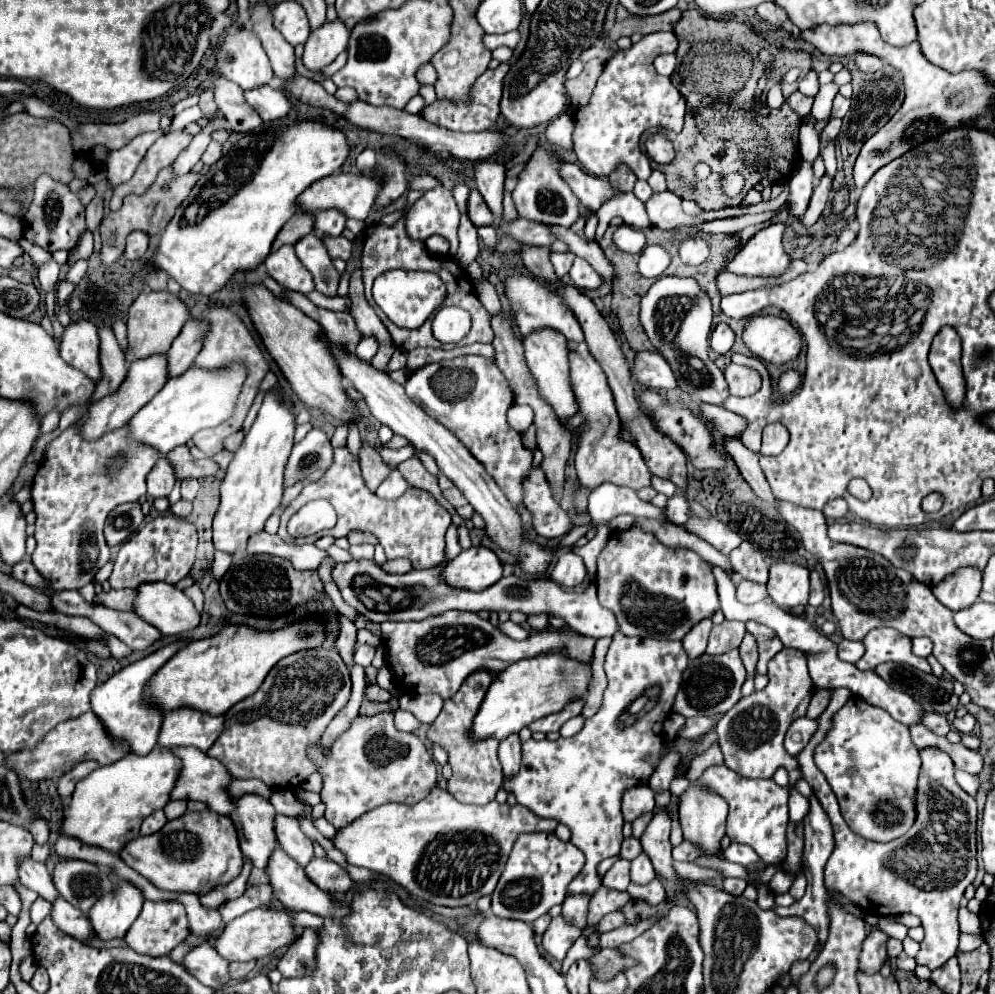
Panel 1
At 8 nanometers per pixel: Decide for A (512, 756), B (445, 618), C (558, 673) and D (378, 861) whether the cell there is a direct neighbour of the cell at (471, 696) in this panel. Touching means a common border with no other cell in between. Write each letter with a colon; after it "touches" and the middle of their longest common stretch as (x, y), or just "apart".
A: touches (499, 760)
B: touches (467, 678)
C: touches (474, 717)
D: touches (465, 802)

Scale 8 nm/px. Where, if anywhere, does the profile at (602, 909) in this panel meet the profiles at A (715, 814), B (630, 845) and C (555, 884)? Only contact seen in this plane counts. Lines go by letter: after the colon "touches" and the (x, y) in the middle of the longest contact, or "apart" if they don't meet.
A: apart
B: apart
C: apart

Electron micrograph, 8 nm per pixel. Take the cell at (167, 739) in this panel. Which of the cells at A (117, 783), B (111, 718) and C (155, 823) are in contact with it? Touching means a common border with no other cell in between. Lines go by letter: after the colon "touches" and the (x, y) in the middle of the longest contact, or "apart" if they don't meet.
A: touches (163, 746)
B: touches (158, 729)
C: apart

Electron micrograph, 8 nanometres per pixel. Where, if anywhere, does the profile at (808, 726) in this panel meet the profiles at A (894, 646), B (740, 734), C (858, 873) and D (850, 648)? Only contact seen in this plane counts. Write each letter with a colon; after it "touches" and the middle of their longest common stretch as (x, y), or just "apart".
A: apart
B: touches (786, 733)
C: touches (811, 738)
D: apart

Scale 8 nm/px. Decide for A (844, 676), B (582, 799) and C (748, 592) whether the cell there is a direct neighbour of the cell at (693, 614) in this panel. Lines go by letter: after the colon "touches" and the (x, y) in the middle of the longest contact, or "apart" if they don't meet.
A: touches (716, 586)
B: touches (648, 636)
C: apart

